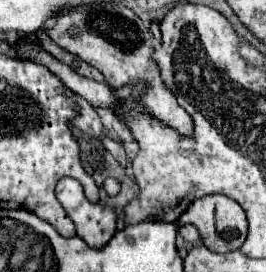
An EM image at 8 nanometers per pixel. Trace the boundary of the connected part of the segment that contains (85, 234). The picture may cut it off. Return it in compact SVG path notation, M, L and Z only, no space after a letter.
M64 176L56 184L56 198L72 218L76 234L92 248L102 248L116 232L116 216L110 208L88 202L84 188L76 178Z

